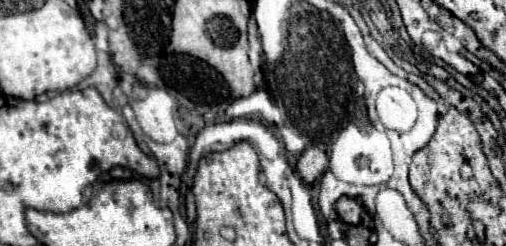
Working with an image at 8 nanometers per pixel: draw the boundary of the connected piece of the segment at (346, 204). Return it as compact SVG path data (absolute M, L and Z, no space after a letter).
M340 197L336 201L336 211L338 211L338 215L340 215L340 219L344 223L350 223L350 225L358 225L360 223L360 211L362 211L362 207L360 207L360 203L356 199L352 199L352 197Z

